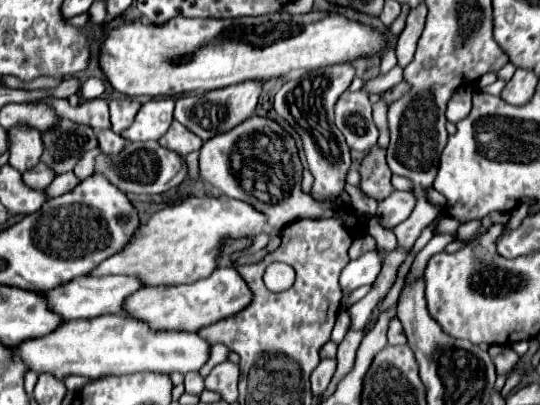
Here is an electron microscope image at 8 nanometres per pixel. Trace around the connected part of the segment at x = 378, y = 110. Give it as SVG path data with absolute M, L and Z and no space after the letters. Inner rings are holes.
M380 94L380 100L373 104L373 120L376 120L376 126L380 130L380 138L378 138L378 146L386 148L388 146L388 126L386 126L386 110L388 104L384 102L384 96Z

